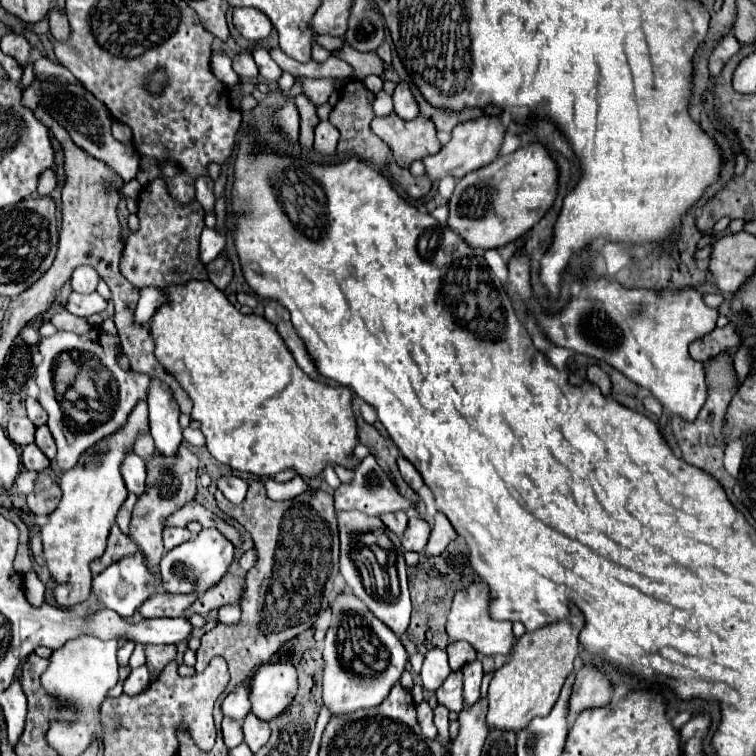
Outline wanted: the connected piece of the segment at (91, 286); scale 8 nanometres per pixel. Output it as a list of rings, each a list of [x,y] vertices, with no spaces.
[[[79,266],[71,276],[71,288],[79,294],[93,292],[97,288],[97,282],[99,282],[99,274],[91,266]]]

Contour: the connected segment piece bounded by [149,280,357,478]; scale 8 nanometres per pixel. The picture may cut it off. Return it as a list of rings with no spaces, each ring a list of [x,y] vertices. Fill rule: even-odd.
[[[189,280],[185,286],[183,284],[173,284],[163,288],[167,302],[161,304],[157,308],[157,312],[153,314],[151,322],[149,322],[149,332],[151,338],[155,342],[155,358],[163,364],[163,368],[181,384],[181,388],[189,394],[189,398],[193,400],[193,412],[191,418],[197,420],[201,424],[201,432],[205,434],[207,440],[207,448],[209,452],[223,464],[229,464],[235,470],[241,472],[251,472],[255,476],[273,476],[289,466],[297,468],[299,476],[303,478],[315,478],[323,472],[323,468],[327,464],[341,464],[345,468],[353,468],[353,462],[349,460],[355,444],[357,444],[357,432],[355,432],[355,414],[351,410],[351,392],[345,386],[329,386],[329,384],[321,384],[311,380],[295,362],[293,354],[289,352],[289,348],[285,346],[285,340],[281,338],[279,330],[275,324],[271,324],[269,320],[265,320],[263,316],[255,316],[255,314],[241,314],[235,310],[235,306],[227,300],[227,296],[217,290],[211,282],[201,282],[201,280]],[[259,424],[259,432],[253,432],[253,428]]]

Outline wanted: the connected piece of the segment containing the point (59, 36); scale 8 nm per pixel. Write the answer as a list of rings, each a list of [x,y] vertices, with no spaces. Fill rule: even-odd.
[[[53,8],[49,12],[49,24],[51,24],[51,34],[55,36],[55,40],[61,40],[61,42],[69,40],[69,22],[63,12]]]

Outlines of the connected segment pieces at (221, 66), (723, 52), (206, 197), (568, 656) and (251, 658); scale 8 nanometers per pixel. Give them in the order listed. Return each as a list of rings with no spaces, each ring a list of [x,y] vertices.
[[[213,52],[211,56],[211,68],[213,68],[213,74],[227,86],[227,88],[235,88],[241,84],[241,78],[233,72],[231,68],[231,58],[225,56],[223,52]]]
[[[723,36],[721,38],[721,44],[715,48],[713,52],[713,58],[709,58],[709,70],[713,76],[719,76],[723,66],[727,64],[727,60],[737,54],[741,50],[741,44],[735,36]]]
[[[199,176],[193,182],[195,186],[195,198],[199,200],[199,204],[205,208],[205,212],[213,210],[215,198],[213,198],[213,180],[209,176]]]
[[[571,606],[571,616],[549,624],[537,632],[525,632],[515,648],[513,658],[503,664],[491,684],[489,684],[489,712],[487,726],[503,732],[521,732],[529,726],[535,716],[547,716],[553,704],[559,698],[561,686],[569,672],[573,670],[573,662],[579,654],[579,632],[583,628],[583,618],[575,606]]]
[[[255,478],[249,482],[247,496],[239,506],[231,504],[219,490],[215,492],[215,500],[217,500],[217,506],[225,514],[239,520],[247,528],[247,532],[251,534],[251,538],[255,542],[259,562],[245,576],[245,596],[239,604],[243,616],[241,616],[239,624],[235,624],[233,628],[217,624],[213,630],[205,632],[201,638],[201,648],[197,650],[196,663],[193,666],[180,665],[178,672],[181,676],[198,674],[208,666],[209,660],[213,656],[219,654],[229,664],[229,672],[231,672],[231,682],[227,686],[227,694],[229,694],[229,690],[233,690],[239,682],[243,682],[255,670],[255,666],[269,662],[269,658],[287,640],[305,632],[307,628],[311,628],[315,622],[315,616],[319,614],[323,604],[327,608],[327,598],[335,590],[335,582],[339,578],[339,528],[337,528],[337,518],[335,518],[335,508],[333,508],[333,496],[323,490],[309,488],[293,500],[275,502],[275,500],[267,498],[263,482],[259,478]]]

